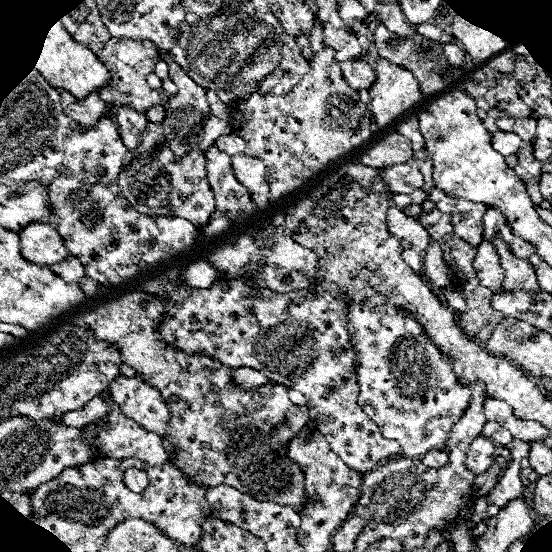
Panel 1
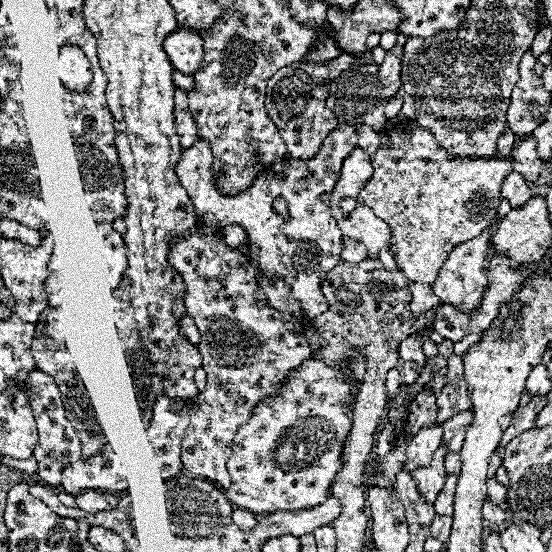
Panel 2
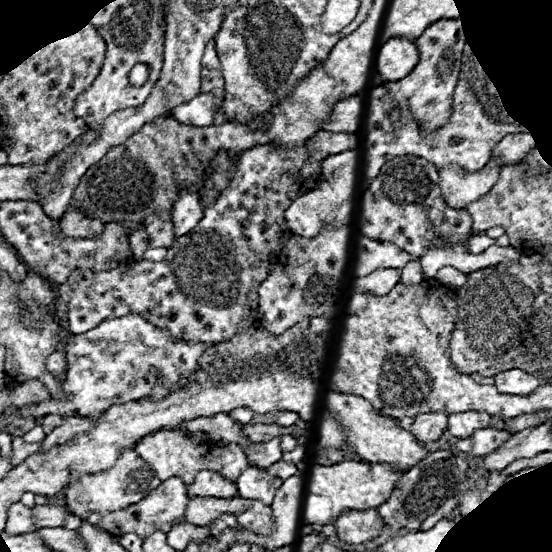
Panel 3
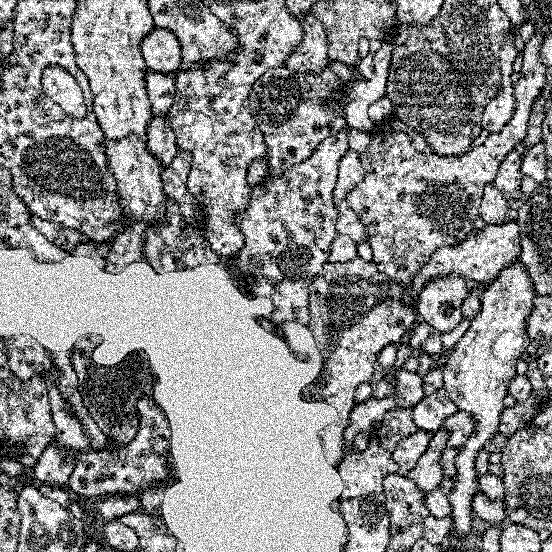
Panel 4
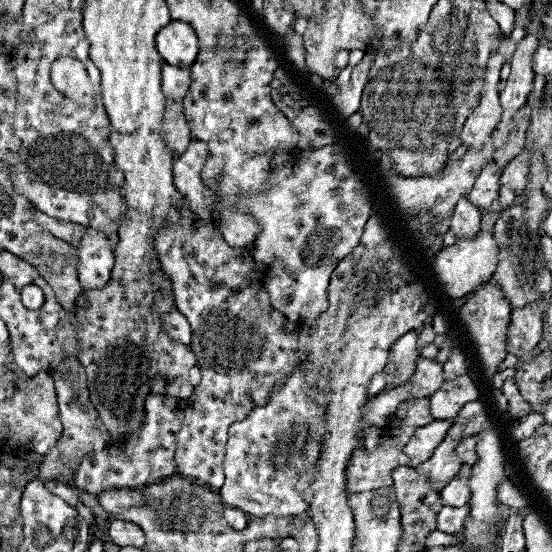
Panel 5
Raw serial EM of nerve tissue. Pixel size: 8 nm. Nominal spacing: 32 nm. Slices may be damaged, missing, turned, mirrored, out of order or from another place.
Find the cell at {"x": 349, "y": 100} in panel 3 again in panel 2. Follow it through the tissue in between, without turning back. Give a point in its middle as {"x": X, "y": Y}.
{"x": 187, "y": 129}

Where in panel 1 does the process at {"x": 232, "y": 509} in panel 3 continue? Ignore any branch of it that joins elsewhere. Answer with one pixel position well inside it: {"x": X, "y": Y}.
{"x": 520, "y": 275}

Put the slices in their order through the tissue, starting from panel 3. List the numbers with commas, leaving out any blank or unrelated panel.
3, 4, 5, 1, 2

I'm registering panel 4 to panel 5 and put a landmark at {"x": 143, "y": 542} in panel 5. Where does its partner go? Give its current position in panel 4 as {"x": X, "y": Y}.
{"x": 137, "y": 546}

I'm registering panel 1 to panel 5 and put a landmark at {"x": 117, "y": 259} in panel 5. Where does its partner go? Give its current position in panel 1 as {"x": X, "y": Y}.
{"x": 154, "y": 385}

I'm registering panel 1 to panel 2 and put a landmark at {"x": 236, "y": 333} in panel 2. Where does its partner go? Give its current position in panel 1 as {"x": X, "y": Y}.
{"x": 282, "y": 338}

